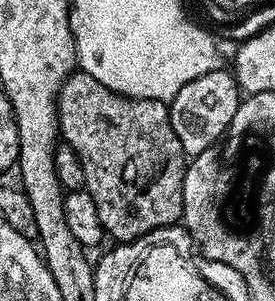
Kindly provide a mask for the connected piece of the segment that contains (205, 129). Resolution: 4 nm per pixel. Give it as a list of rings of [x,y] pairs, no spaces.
[[[221,68],[214,72],[206,72],[198,76],[198,80],[190,80],[186,88],[174,96],[168,107],[170,124],[174,128],[174,136],[182,144],[185,155],[195,156],[213,149],[220,137],[228,134],[228,125],[234,120],[234,112],[238,112],[238,104],[242,91],[236,83],[235,73]]]

